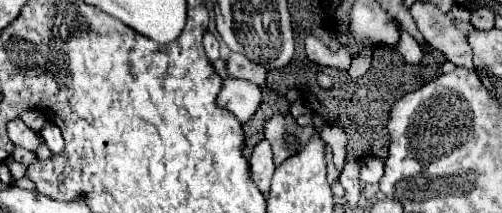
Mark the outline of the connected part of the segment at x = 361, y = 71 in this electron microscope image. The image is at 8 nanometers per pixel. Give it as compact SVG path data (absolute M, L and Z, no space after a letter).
M365 48L360 52L361 54L352 59L350 69L348 71L352 79L357 80L364 76L367 70L370 68L372 61L372 49Z

